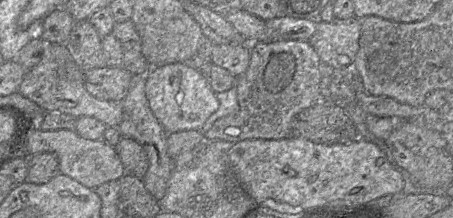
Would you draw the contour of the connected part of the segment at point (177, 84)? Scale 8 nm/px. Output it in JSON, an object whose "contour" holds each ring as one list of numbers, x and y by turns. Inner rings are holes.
{"contour":[[184,63,151,67,145,74,145,94,149,106,168,133,201,130,208,117,219,107,219,101,199,69]]}

